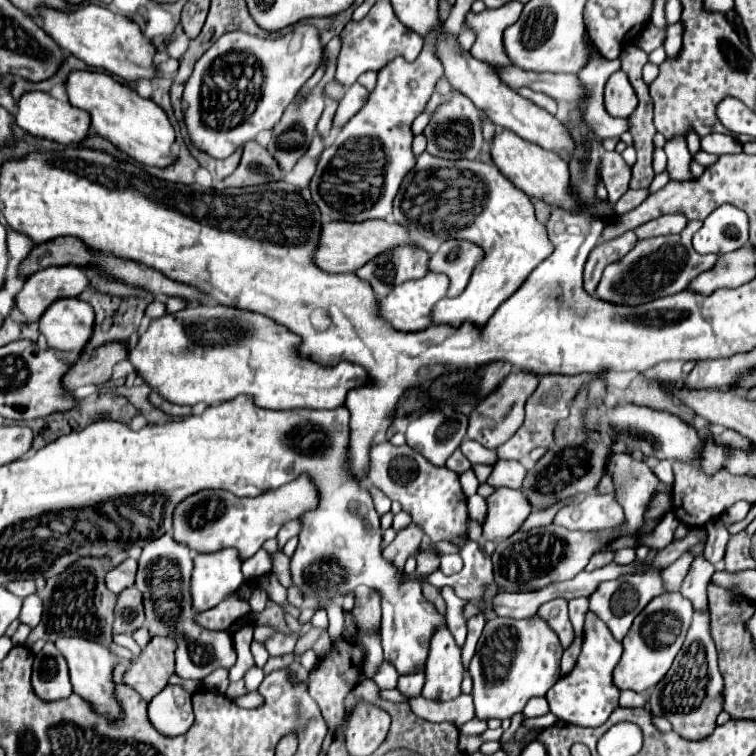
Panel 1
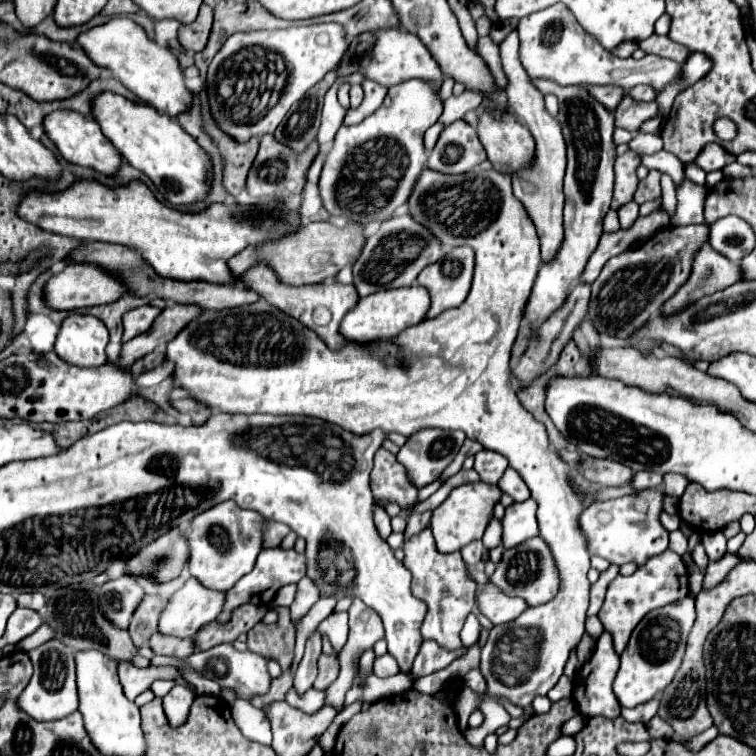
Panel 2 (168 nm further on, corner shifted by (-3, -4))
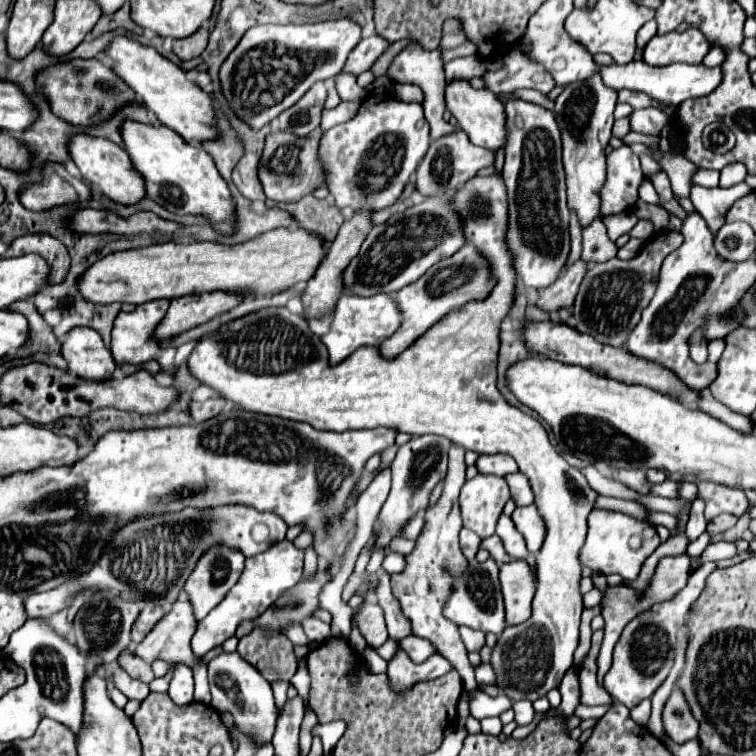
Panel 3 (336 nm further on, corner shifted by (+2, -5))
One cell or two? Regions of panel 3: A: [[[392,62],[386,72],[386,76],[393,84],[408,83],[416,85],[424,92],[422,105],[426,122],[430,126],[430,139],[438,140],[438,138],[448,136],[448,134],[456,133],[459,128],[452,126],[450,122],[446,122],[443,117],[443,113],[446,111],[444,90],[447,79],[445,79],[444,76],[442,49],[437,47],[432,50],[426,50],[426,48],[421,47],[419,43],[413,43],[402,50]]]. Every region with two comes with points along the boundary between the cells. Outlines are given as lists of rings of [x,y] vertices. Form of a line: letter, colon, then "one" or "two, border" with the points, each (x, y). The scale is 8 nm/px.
A: one

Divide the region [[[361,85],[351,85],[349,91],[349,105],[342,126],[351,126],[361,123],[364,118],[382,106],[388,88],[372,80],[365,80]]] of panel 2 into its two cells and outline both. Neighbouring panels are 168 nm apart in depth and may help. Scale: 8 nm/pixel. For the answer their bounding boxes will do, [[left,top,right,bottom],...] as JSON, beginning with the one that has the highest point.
[[342,80,388,126],[349,85,364,110]]

